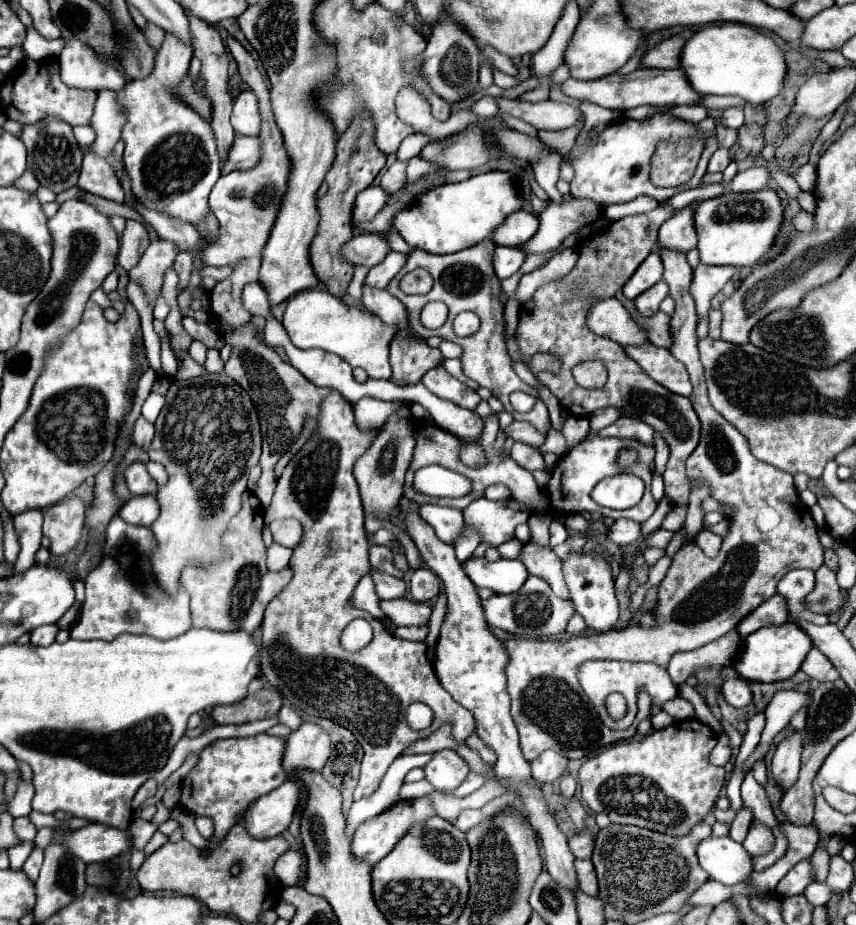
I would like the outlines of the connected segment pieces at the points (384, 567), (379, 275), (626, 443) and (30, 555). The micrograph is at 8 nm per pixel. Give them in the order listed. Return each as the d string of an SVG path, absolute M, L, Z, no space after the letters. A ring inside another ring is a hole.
M371 545L369 547L369 565L371 565L371 569L383 571L383 573L393 575L393 577L403 577L403 573L393 567L391 557L393 557L393 553L391 553L389 547L383 547L383 545Z
M389 251L387 257L379 265L375 265L373 269L369 269L363 285L365 287L375 287L375 289L385 289L387 283L399 273L399 269L403 267L405 261L407 261L407 257L403 253Z
M585 439L581 441L579 445L575 445L573 449L567 451L567 455L563 459L557 461L553 473L551 473L551 481L547 483L547 493L549 493L549 503L551 503L551 511L555 511L557 515L571 515L571 513L581 513L581 511L587 511L587 513L593 513L593 511L599 511L601 515L605 517L613 517L613 519L619 519L619 517L629 517L629 519L635 519L639 523L647 521L657 503L653 501L651 497L651 479L653 479L653 473L651 473L651 463L653 463L653 457L655 457L655 449L653 447L643 447L643 443L635 443L635 439ZM623 449L633 449L637 451L637 463L627 467L625 471L631 471L635 475L639 475L643 481L645 481L645 495L643 499L639 501L639 505L631 507L629 511L611 511L611 509L605 509L605 507L599 507L593 499L591 499L591 491L593 487L607 475L615 475L619 471L623 471L623 467L619 463L615 463L615 457L623 451Z
M31 509L13 517L15 531L21 541L21 553L15 561L15 573L27 571L35 563L35 551L41 545L41 525L43 525L43 511Z

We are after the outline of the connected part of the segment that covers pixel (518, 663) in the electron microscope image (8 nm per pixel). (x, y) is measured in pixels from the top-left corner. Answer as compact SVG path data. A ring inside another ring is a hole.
M659 247L657 253L665 265L663 279L669 285L669 295L677 305L671 317L671 353L687 367L693 383L689 399L701 421L701 439L687 459L687 477L693 487L697 481L705 481L711 497L731 509L727 517L731 525L715 557L707 557L695 543L677 551L667 577L659 585L659 607L655 609L659 625L655 629L643 629L637 625L633 629L609 631L609 635L591 633L563 639L503 639L503 647L509 653L505 675L507 693L511 697L511 717L519 729L521 751L527 761L539 757L545 749L555 749L567 759L583 759L605 745L631 739L639 721L651 717L651 699L645 689L641 689L637 695L639 711L633 725L625 731L605 727L593 703L577 683L575 669L579 663L589 659L631 663L653 661L666 668L673 653L699 649L735 629L735 623L739 623L747 611L753 611L759 603L775 595L777 583L785 573L793 569L815 571L823 565L823 545L817 539L817 525L793 489L793 477L755 459L749 451L747 439L743 439L743 435L729 425L707 399L703 365L697 351L697 311L695 301L687 295L691 283L687 255L667 247Z

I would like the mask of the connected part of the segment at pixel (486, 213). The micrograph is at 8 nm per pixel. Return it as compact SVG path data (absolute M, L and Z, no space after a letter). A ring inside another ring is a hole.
M489 171L475 175L461 183L447 183L425 191L421 201L401 209L393 217L393 229L413 247L433 255L455 253L459 249L473 247L475 243L489 239L497 223L503 223L507 215L521 207L521 197L515 191L515 181L509 173ZM495 205L495 215L491 207Z

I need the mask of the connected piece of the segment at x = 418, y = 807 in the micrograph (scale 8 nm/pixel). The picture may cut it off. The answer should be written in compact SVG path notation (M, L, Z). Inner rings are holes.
M427 797L413 799L409 805L407 805L407 801L401 801L401 803L395 805L393 809L389 809L389 811L377 815L377 817L367 819L367 823L363 823L363 825L359 827L359 831L355 833L355 839L353 839L353 843L351 843L351 851L353 851L355 859L375 865L375 863L379 863L379 861L395 847L395 843L407 833L407 827L411 827L411 825L415 825L415 823L419 823L419 821L423 821L423 819L429 819L429 817L433 817L433 815L435 815L435 811L433 811L433 807L431 807L431 803L429 803Z

